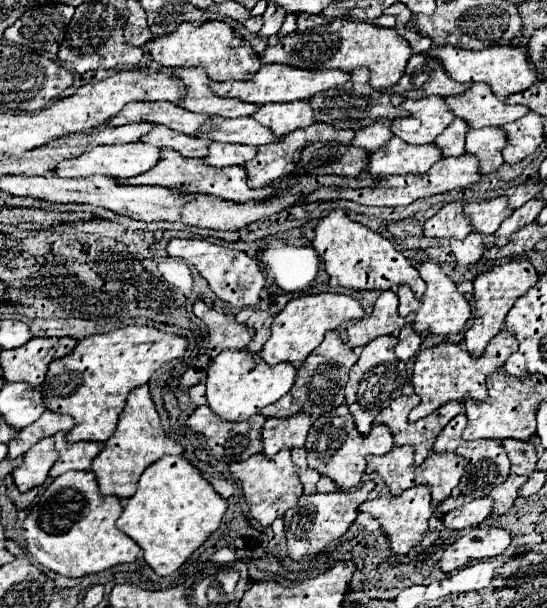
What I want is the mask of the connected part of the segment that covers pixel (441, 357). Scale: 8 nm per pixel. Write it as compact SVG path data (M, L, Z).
M500 331L490 345L486 347L486 351L474 359L462 345L458 343L440 343L432 349L422 349L414 361L414 389L416 395L420 395L420 405L414 407L410 411L410 421L418 421L426 415L430 415L432 411L436 411L438 407L442 407L448 401L464 401L466 397L472 397L476 401L486 401L488 393L486 393L486 377L490 373L494 373L496 369L500 369L504 365L504 361L518 349L518 341L512 333L508 331Z

